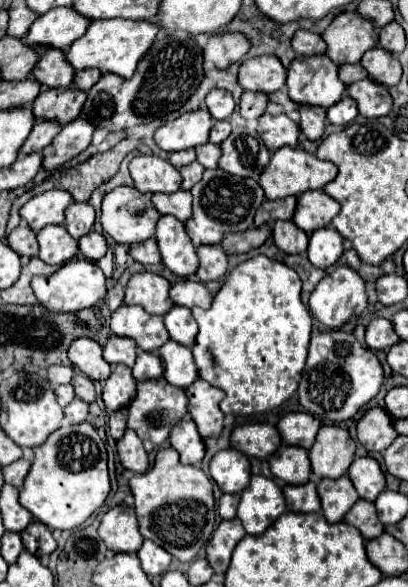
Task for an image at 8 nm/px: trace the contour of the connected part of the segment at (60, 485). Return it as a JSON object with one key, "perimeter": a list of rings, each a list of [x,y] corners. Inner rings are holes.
{"perimeter":[[[89,423],[65,425],[53,431],[53,435],[49,435],[49,439],[33,451],[35,459],[21,489],[19,503],[51,531],[79,527],[105,503],[111,489],[107,473],[107,451],[101,437]]]}

